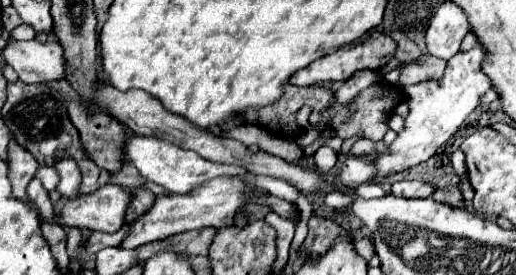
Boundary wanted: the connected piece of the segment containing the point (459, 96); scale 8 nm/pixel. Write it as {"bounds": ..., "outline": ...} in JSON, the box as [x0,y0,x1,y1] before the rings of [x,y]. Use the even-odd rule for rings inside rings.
{"bounds":[336,45,490,191],"outline":[[[476,45],[468,53],[454,55],[444,71],[444,77],[438,81],[424,81],[404,89],[406,105],[410,109],[408,117],[404,119],[404,131],[400,131],[390,147],[386,147],[374,163],[362,163],[360,157],[348,157],[340,169],[338,189],[336,191],[354,191],[358,185],[388,177],[400,171],[406,171],[414,165],[428,161],[462,125],[462,121],[480,105],[480,97],[490,89],[488,77],[482,73],[480,63],[484,61],[484,49]]]}

